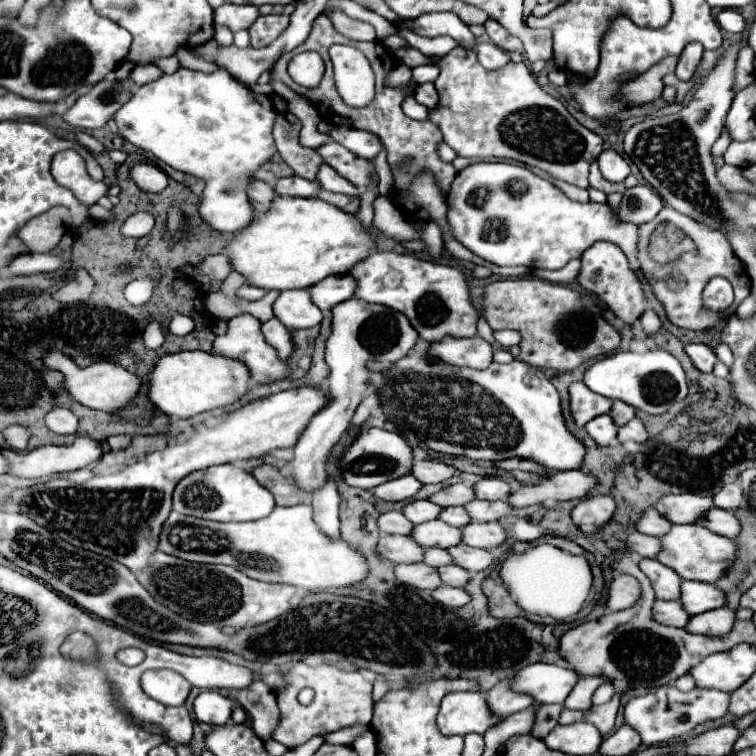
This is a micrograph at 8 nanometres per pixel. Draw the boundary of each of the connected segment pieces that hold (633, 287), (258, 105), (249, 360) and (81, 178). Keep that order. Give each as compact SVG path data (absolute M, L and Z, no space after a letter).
M608 242L592 244L582 254L582 266L580 266L580 272L576 276L576 282L584 290L596 294L602 302L606 302L608 308L628 326L634 326L640 320L640 316L650 308L646 298L644 298L642 278L630 270L628 258L620 252L620 248L616 248L616 244L608 244Z
M180 68L174 74L140 86L132 100L116 112L120 134L154 154L176 170L190 172L206 182L200 216L220 232L240 232L254 218L256 210L248 198L254 172L274 154L272 124L276 118L272 96L256 94L242 86L230 72L196 72Z
M242 314L236 316L228 322L228 334L226 336L218 336L214 340L212 346L212 354L220 354L220 356L232 356L232 358L240 358L248 364L250 374L252 374L252 382L256 384L268 384L268 382L276 382L276 380L284 380L288 378L288 364L280 362L276 356L276 350L266 344L266 340L262 338L260 332L260 320L250 316L250 314Z
M62 150L52 160L52 176L58 184L70 188L82 204L96 204L106 196L108 186L102 180L92 180L86 172L86 162L76 150Z

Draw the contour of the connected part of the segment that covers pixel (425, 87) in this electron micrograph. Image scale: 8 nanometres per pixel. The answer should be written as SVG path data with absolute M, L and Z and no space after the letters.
M426 82L426 84L418 84L416 90L414 90L414 96L420 104L428 106L428 108L436 108L438 106L438 94L434 90L434 84L432 82Z

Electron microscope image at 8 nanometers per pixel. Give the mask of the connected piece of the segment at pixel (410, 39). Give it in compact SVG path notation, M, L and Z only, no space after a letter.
M396 24L396 30L408 42L408 46L418 48L426 56L440 56L442 58L442 56L446 56L450 50L454 50L458 46L458 42L448 38L448 36L436 36L436 38L418 36L412 30L408 30L404 26L398 26L398 24Z

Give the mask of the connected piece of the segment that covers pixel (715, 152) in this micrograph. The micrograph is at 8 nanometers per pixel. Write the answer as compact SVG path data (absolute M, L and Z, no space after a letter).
M722 132L722 136L720 136L720 138L714 142L714 146L712 146L712 156L714 156L714 158L722 156L728 146L730 146L730 136L728 136L728 132Z

